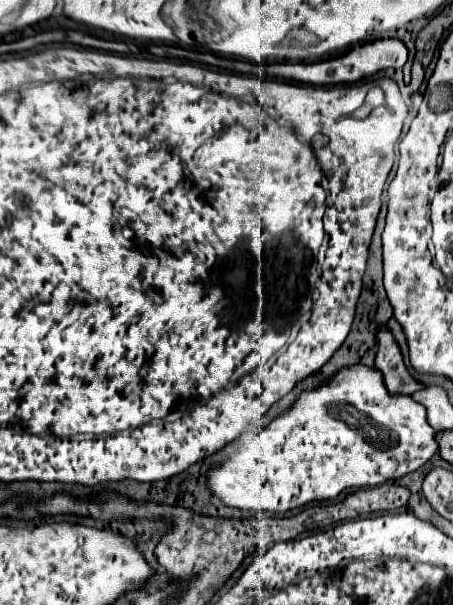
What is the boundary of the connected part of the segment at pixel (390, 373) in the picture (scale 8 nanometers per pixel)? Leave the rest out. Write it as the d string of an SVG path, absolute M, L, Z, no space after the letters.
M380 327L376 331L376 339L378 339L376 369L384 375L386 389L390 393L402 393L402 395L412 395L414 391L422 389L422 385L418 381L414 381L412 375L408 373L400 347L398 347L394 335L390 333L390 329Z

